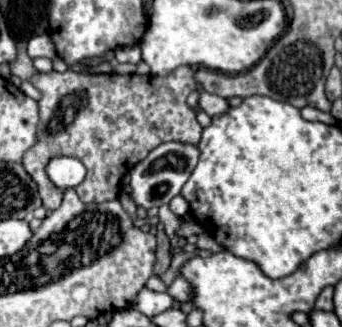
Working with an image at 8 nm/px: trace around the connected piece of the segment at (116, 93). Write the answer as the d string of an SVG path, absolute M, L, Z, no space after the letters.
M187 65L177 67L167 77L51 71L35 73L29 81L41 93L39 125L37 143L25 151L21 165L33 181L37 181L47 211L55 211L63 201L63 191L57 189L45 173L45 167L53 157L67 155L79 159L85 165L87 175L83 183L75 187L77 195L85 203L103 203L117 199L123 175L157 145L167 141L197 145L201 139L201 125L197 123L195 111L187 105L189 93L197 89L193 69Z

